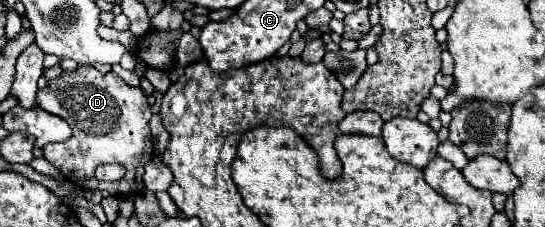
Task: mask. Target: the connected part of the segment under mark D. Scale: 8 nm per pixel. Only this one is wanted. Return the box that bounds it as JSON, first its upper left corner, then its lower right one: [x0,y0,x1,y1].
[38,66,154,196]

